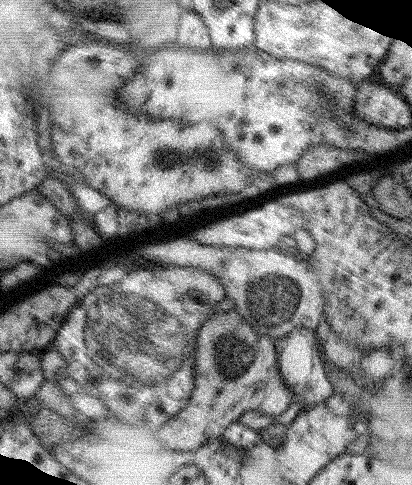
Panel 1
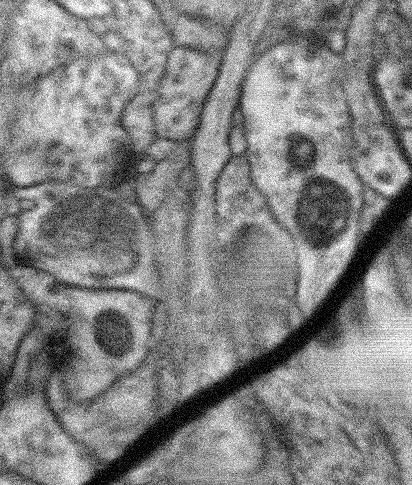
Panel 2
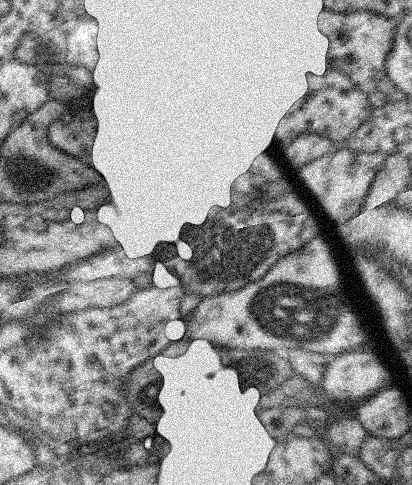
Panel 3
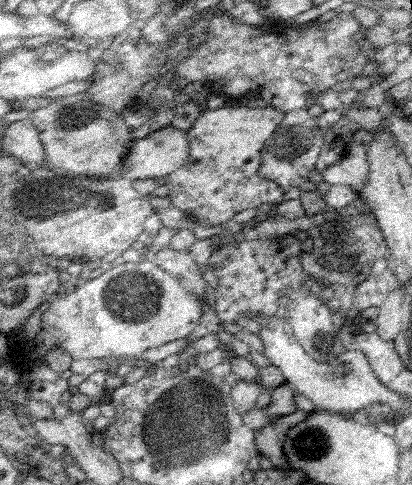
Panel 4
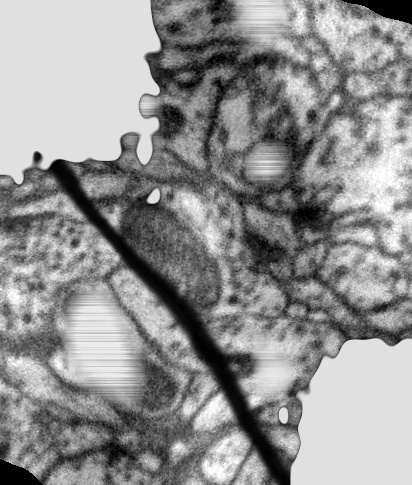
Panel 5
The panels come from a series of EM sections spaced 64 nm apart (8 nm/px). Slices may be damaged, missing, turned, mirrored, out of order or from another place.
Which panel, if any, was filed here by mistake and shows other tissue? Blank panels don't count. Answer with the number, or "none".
4

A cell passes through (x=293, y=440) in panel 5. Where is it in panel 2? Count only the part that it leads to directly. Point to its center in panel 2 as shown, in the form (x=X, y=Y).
(x=359, y=35)

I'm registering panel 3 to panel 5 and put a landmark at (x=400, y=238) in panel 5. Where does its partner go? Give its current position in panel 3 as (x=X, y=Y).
(x=339, y=128)

